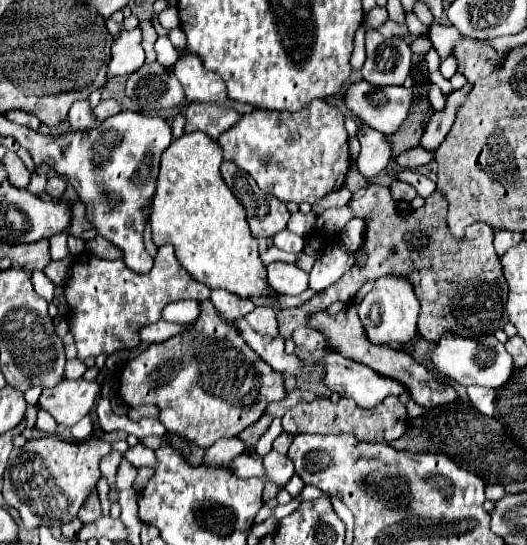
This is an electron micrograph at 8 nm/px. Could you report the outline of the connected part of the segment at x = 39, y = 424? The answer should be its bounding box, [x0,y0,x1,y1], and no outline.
[36,410,58,434]

